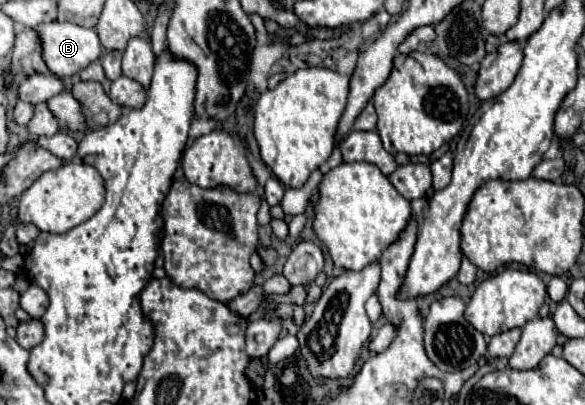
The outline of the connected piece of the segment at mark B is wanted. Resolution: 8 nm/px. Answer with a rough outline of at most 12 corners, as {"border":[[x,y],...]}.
{"border":[[69,21],[35,31],[57,77],[77,75],[101,57],[93,29]]}

